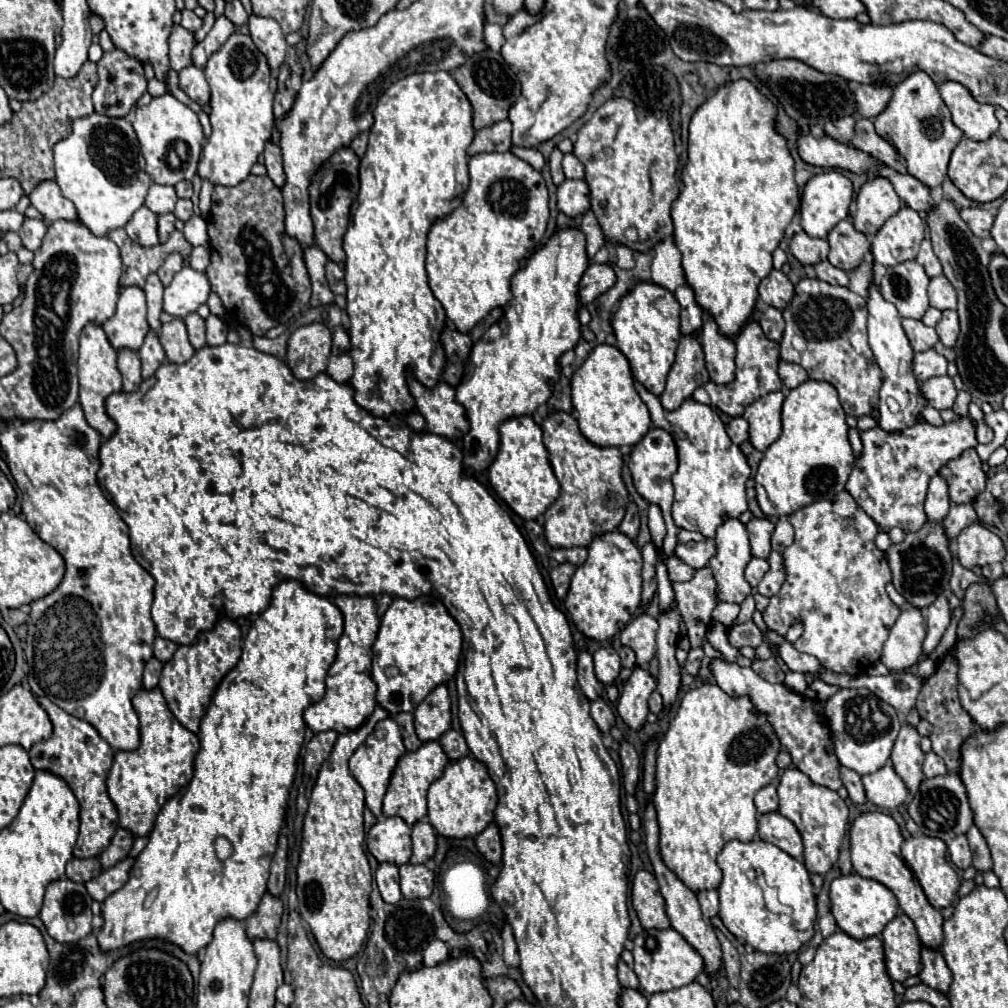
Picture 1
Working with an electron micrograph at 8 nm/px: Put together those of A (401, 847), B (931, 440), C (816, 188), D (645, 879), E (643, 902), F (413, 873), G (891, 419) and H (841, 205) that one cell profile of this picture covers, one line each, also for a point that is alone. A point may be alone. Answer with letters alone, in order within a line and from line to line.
A
B
C H
D E
F
G

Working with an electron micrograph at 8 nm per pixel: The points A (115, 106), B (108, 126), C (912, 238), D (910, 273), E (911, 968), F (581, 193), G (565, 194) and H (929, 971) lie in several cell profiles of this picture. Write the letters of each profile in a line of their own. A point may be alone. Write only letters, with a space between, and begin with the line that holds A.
A
B
C
D
E
F G
H

